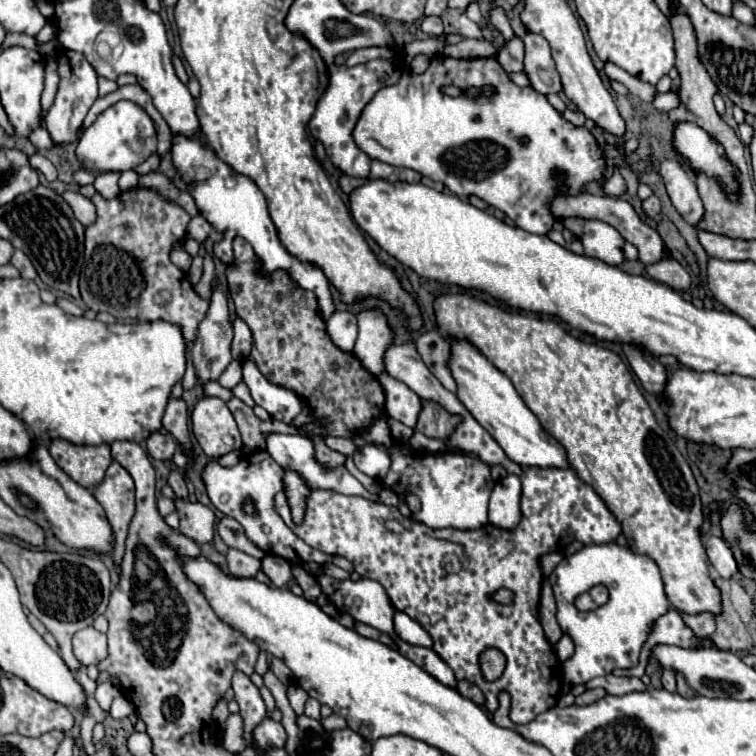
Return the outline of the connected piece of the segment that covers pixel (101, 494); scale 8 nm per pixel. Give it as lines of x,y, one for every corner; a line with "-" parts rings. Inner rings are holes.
116,461
106,471
104,481
96,487
96,501
102,505
112,529
114,529
114,551
112,557
116,561
116,571
120,573
120,561
124,555
124,541
128,533
128,525
134,517
134,481
130,473

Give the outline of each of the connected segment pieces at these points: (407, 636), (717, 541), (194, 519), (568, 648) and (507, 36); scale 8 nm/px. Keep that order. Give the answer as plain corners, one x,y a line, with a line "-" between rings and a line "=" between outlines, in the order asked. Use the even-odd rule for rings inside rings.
402,611
394,613
394,631
402,641
406,641
410,645
420,645
420,647
432,645
432,637
=
708,537
706,541
706,555
714,569
720,573
724,579
732,579
732,575
738,571
738,565
732,557
732,551
728,549
726,541
722,537
=
174,499
176,513
180,517
180,531
186,537
192,537
196,543
208,543
214,535
216,515
208,505
192,503
188,499
=
564,635
564,637
554,645
554,649
556,649
560,661
566,661
566,659
574,653
574,643
572,643
572,639
570,639
568,635
=
492,7
490,17
492,17
492,25
494,25
494,29
500,31
500,33
504,35
504,41
510,41
510,39
514,37
514,31
512,31
512,27
510,27
508,17
504,15
504,11
502,11
500,7

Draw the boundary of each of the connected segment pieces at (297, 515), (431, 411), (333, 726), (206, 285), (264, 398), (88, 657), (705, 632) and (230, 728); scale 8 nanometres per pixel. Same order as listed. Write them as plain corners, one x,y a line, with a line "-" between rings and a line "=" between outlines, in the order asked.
286,471
284,491
286,491
288,501
292,505
292,517
296,523
300,523
302,515
304,515
304,501
308,497
310,489
308,489
308,485
304,485
304,479
300,475
296,475
294,471
=
424,401
424,409
418,417
416,431
424,433
426,437
432,437
432,439
446,439
452,433
452,429
458,425
458,421
460,421
460,417
450,415
440,405
436,405
432,401
=
333,713
327,718
322,718
320,724
324,730
327,731
334,731
347,727
346,720
343,717
340,717
340,715
336,715
336,713
=
206,254
203,261
203,274
199,283
195,286
196,292
203,299
210,299
213,292
213,280
215,279
215,264
211,255
=
244,361
244,383
248,385
256,405
264,407
272,419
290,423
298,413
304,411
302,399
280,385
272,385
258,369
254,361
=
86,627
74,633
72,637
74,655
80,659
82,665
98,665
108,655
106,635
96,631
94,627
=
702,613
702,615
682,615
684,621
688,623
688,627
694,629
696,637
710,637
716,629
714,617
710,613
=
230,715
224,723
224,741
222,747
230,753
238,753
244,749
244,739
242,739
242,721
240,715

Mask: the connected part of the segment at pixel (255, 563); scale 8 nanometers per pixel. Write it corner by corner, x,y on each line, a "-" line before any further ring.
228,549
226,559
228,559
230,573
236,577
254,577
262,565
260,559
254,559
254,557
250,557
238,549

